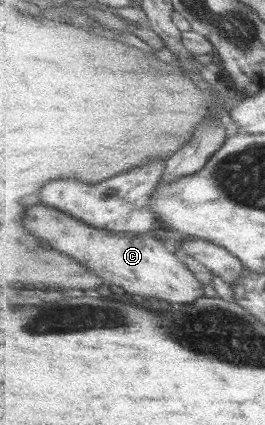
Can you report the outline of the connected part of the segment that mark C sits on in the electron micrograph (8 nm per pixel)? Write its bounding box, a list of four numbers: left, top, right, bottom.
[26,205,206,305]

